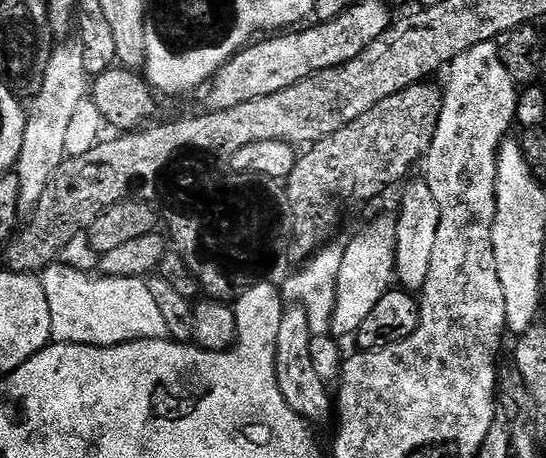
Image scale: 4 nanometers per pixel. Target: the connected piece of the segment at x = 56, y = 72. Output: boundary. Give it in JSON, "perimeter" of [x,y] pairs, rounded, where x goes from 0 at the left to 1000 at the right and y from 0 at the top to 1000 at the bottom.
{"perimeter":[[[130,90],[117,103],[103,100],[93,114],[93,131],[82,151],[82,177],[64,214],[55,218],[46,273],[46,308],[38,317],[38,334],[31,358],[31,380],[38,421],[35,450],[42,456],[62,456],[68,439],[75,439],[75,421],[82,421],[82,404],[104,378],[104,369],[125,345],[119,325],[123,297],[134,247],[141,229],[163,207],[163,172],[148,133],[148,103],[143,92]]]}

